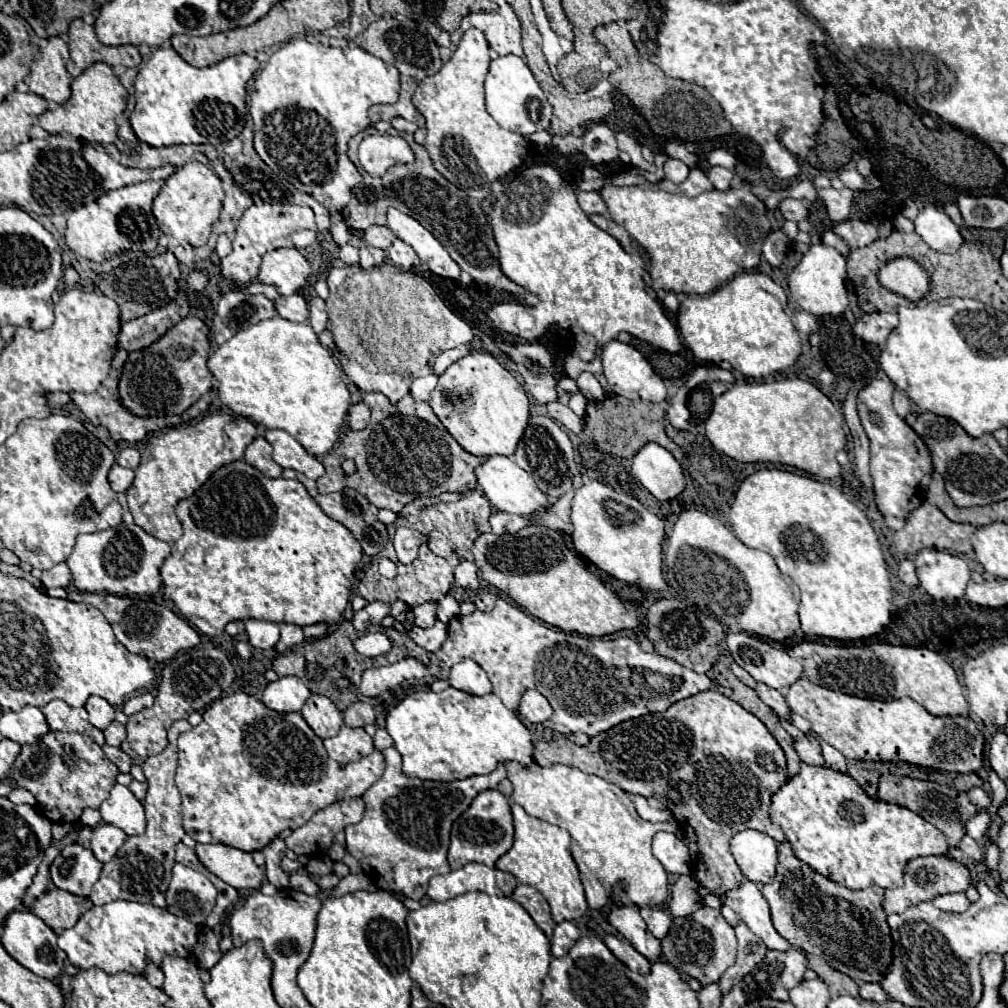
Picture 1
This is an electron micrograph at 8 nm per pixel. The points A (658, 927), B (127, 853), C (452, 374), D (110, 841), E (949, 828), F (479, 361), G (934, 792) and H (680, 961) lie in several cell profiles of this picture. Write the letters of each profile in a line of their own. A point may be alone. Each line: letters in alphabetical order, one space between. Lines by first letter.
A
B
C F
D
E G
H

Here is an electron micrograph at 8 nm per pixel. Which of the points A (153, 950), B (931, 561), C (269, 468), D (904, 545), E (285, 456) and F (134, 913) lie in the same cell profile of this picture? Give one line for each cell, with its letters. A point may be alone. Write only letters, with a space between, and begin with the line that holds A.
A F
B
C
D
E

